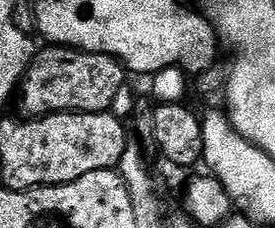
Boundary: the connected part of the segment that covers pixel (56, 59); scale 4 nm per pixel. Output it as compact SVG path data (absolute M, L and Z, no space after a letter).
M53 44L39 49L35 53L30 67L26 69L26 75L20 83L20 95L22 94L23 115L32 118L44 118L47 114L104 114L110 110L112 100L116 100L116 92L120 92L127 85L127 71L117 58L109 58L106 54L88 54L85 50L71 50L68 46L56 46Z

